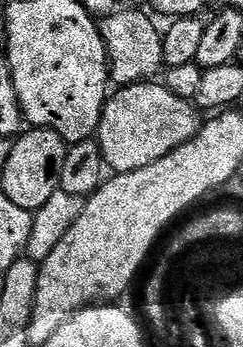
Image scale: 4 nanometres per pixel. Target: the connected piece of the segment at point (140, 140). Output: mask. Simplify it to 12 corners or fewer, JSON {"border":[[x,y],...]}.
{"border":[[161,82],[107,98],[96,132],[115,174],[193,139],[195,104]]}

